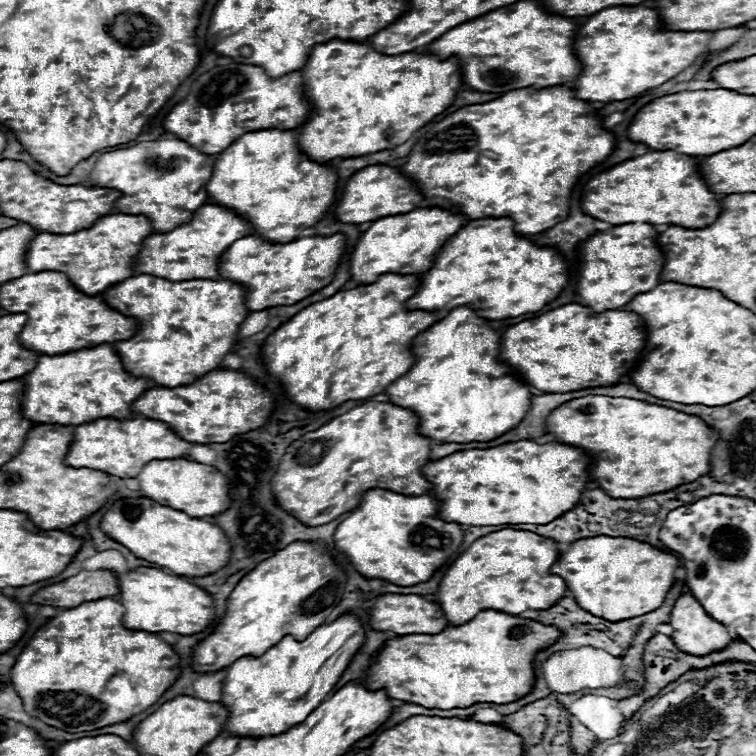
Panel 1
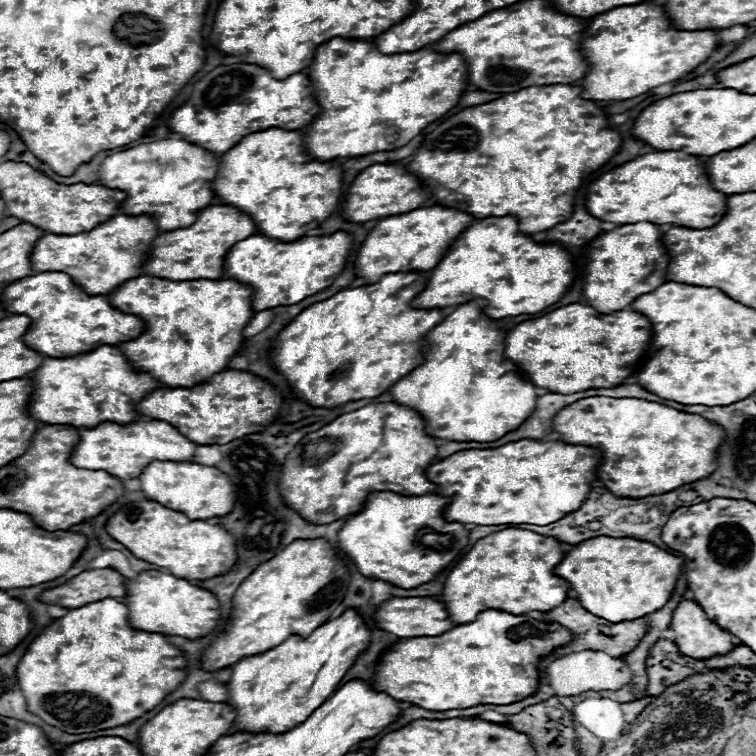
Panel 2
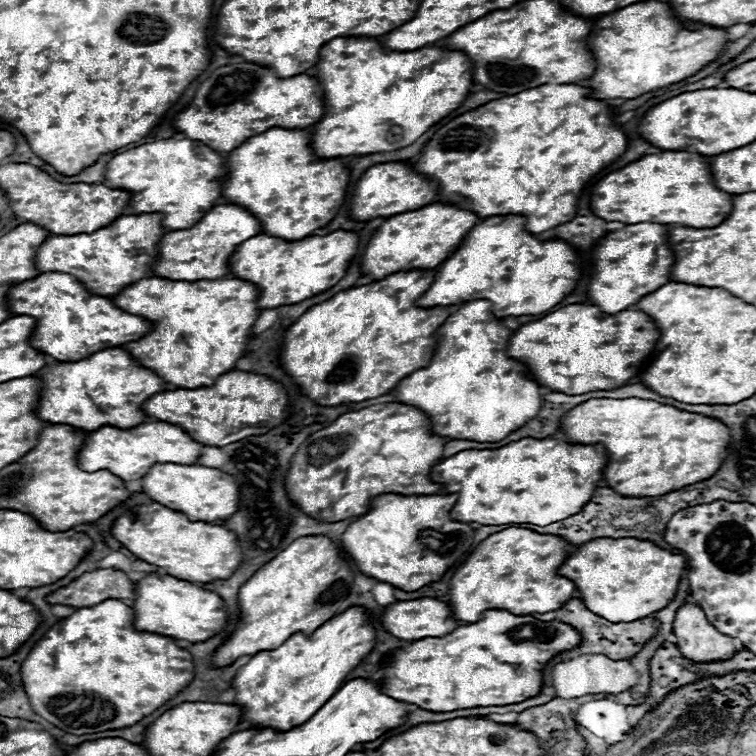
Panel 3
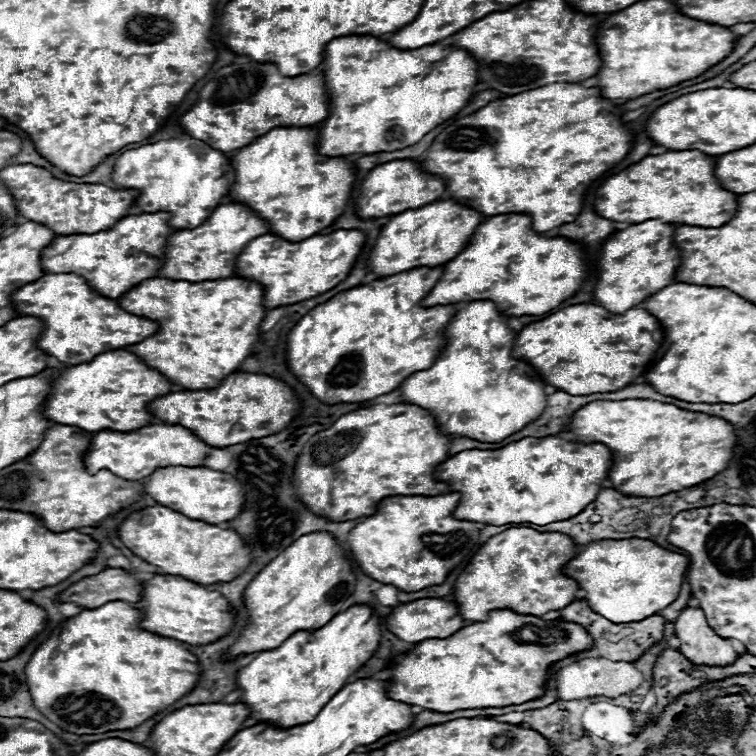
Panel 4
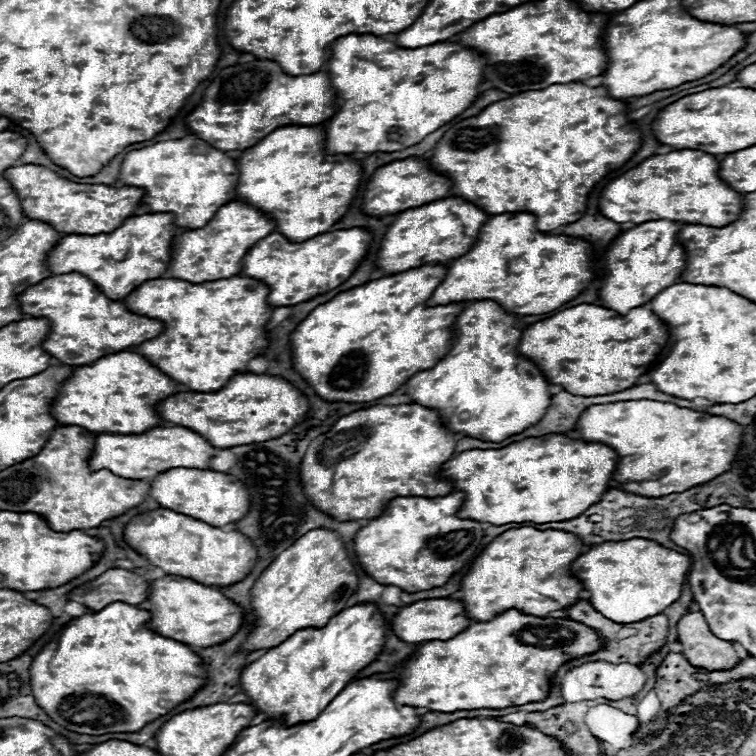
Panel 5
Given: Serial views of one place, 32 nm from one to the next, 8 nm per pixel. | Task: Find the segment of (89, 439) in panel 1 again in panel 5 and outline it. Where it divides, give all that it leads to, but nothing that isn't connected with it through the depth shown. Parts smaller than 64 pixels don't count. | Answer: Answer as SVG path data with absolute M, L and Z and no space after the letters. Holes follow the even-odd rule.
M162 426L144 434L100 434L94 456L90 460L92 470L110 470L112 474L128 480L150 480L170 466L194 466L194 470L208 470L216 448L200 434L182 426Z

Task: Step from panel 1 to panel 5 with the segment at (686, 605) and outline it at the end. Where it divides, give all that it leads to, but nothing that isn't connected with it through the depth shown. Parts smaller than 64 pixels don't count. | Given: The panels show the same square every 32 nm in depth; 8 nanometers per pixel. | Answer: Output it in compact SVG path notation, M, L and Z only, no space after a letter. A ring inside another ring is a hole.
M688 612L684 618L680 618L676 630L684 648L682 654L692 666L704 670L730 670L746 656L746 650L716 638L702 612Z

